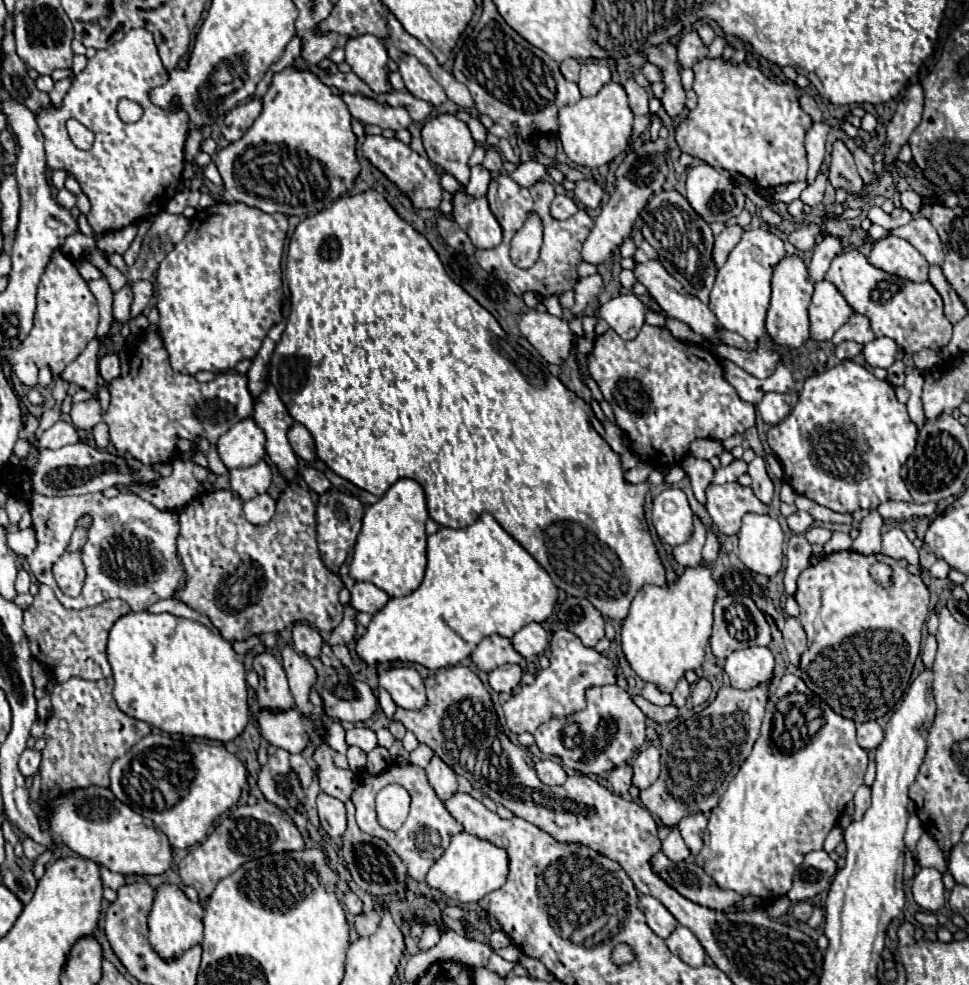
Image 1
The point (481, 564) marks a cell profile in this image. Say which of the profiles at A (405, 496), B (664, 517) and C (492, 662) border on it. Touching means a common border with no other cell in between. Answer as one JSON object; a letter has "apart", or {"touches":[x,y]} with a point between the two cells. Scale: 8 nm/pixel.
{"A":{"touches":[424,573]},"B":"apart","C":{"touches":[488,636]}}

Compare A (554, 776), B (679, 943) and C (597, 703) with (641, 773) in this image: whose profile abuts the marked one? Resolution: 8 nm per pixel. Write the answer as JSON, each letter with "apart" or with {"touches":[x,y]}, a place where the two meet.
{"A":"apart","B":"apart","C":{"touches":[637,752]}}

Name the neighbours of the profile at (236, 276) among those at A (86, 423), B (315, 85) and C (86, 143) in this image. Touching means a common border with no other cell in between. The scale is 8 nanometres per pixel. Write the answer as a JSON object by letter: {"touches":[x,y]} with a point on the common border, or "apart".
{"A":{"touches":[168,356]},"B":{"touches":[255,208]},"C":"apart"}

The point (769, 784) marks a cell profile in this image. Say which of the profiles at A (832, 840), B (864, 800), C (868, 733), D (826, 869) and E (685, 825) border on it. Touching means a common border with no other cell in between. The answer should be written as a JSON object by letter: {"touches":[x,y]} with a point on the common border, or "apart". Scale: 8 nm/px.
{"A":{"touches":[826,836]},"B":{"touches":[855,791]},"C":{"touches":[856,740]},"D":{"touches":[798,866]},"E":{"touches":[702,836]}}

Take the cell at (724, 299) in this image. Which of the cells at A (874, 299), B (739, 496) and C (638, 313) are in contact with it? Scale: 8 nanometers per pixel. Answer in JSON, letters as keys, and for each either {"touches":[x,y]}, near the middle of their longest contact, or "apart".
{"A":"apart","B":"apart","C":"apart"}

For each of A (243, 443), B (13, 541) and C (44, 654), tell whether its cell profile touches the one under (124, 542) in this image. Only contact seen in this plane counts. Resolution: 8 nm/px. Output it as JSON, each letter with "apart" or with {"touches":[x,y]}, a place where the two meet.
{"A":"apart","B":{"touches":[36,542]},"C":{"touches":[87,606]}}

